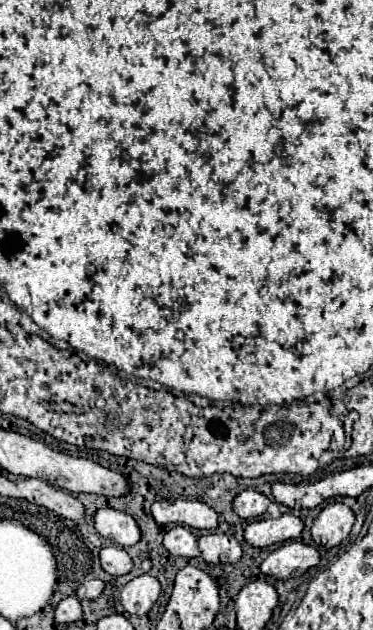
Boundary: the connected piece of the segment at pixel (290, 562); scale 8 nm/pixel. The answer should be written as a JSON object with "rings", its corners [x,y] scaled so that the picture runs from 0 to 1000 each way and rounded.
{"rings":[[[772,859],[740,875],[729,875],[697,897],[697,906],[708,913],[740,916],[740,919],[777,919],[810,913],[820,903],[853,897],[858,881],[847,868],[815,865],[799,859]]]}

